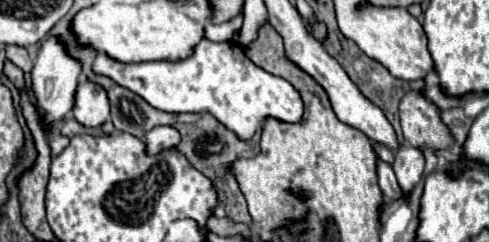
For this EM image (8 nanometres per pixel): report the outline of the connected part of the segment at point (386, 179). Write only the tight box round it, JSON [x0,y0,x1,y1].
[377,159,409,201]

